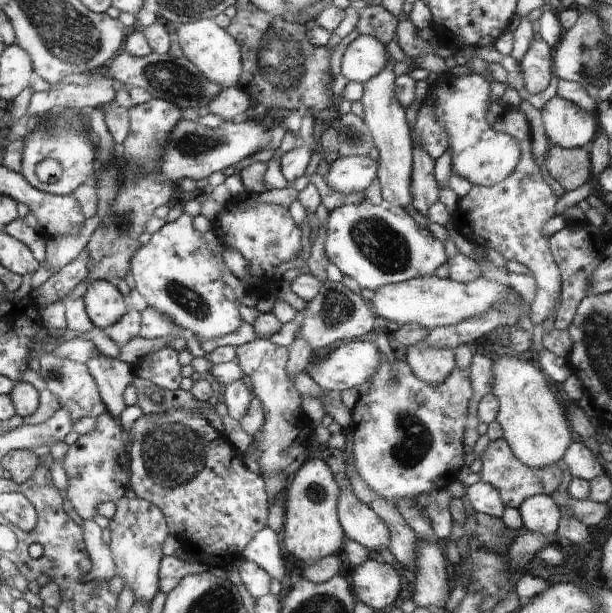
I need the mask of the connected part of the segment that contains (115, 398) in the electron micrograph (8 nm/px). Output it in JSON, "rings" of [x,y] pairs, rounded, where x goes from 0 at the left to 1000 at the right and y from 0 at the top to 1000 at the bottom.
{"rings":[[[167,577],[150,584],[142,594],[160,620],[178,672],[196,690],[199,672],[209,666],[203,643],[209,630],[222,620],[222,597]]]}

